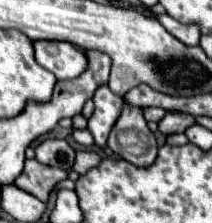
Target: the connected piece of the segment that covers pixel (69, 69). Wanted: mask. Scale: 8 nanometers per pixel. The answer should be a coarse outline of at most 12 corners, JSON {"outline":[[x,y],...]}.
{"outline":[[37,40],[35,60],[57,80],[73,80],[87,68],[81,48]]}

